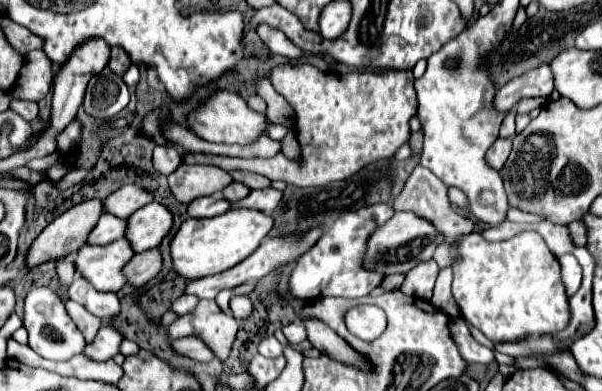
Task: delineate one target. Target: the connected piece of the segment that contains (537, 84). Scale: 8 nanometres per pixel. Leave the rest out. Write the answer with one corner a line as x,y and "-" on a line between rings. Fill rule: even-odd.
538,66
534,70
524,72
522,76
512,78
506,86
502,86
494,98
494,106
500,112
508,112
518,104
518,100
526,96
544,96
548,98
550,92
554,90
552,82
552,72
550,66

